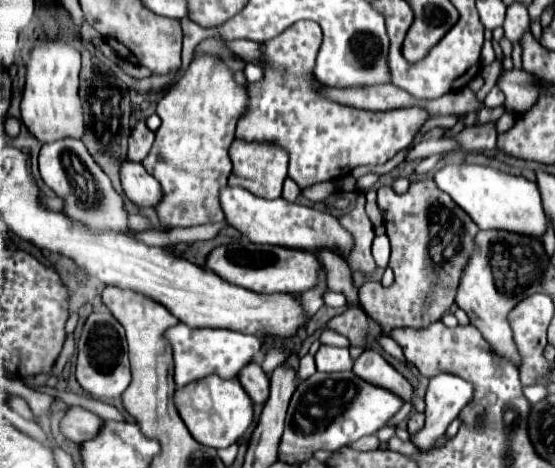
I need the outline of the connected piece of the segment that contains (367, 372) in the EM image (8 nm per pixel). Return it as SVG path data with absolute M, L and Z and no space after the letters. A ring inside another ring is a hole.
M365 349L359 359L353 363L353 373L359 375L361 379L369 381L371 385L377 385L377 387L383 387L391 393L395 393L397 397L401 397L403 401L411 399L411 393L413 393L413 387L411 383L399 375L377 351L373 349Z

